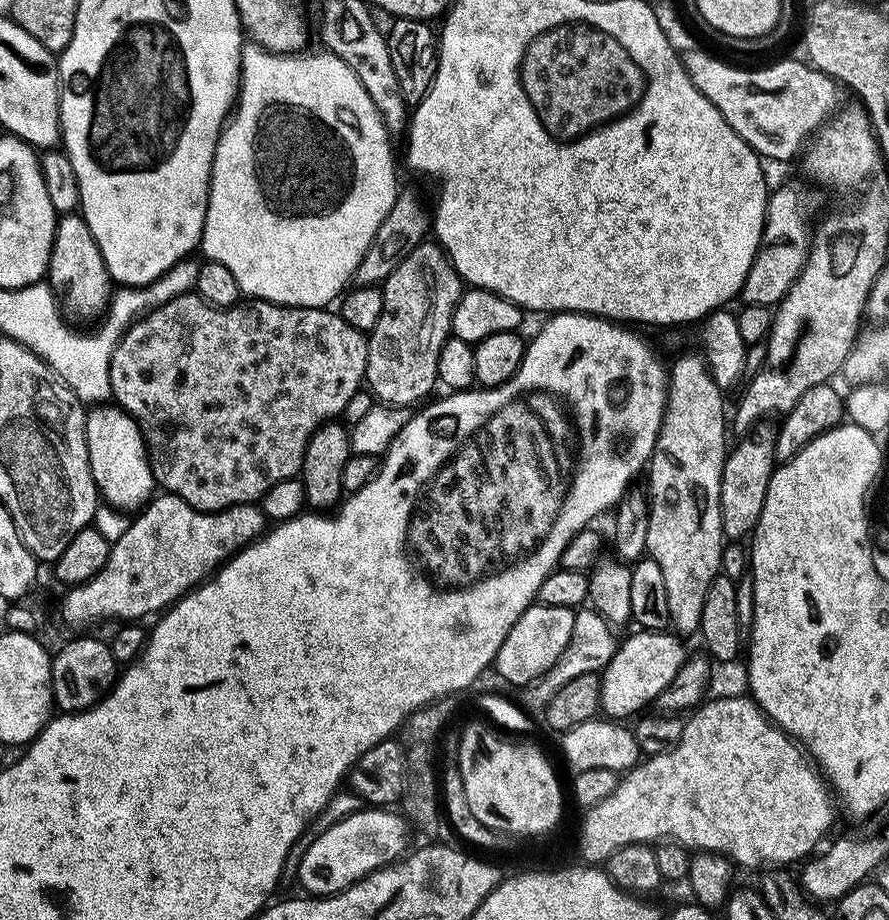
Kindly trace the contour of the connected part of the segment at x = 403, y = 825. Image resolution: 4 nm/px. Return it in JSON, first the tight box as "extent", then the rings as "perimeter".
{"extent":[298,806,410,897],"perimeter":[[[365,806],[360,812],[350,813],[324,832],[313,835],[312,844],[310,840],[298,867],[300,884],[308,891],[305,893],[313,897],[332,896],[344,892],[377,868],[395,864],[409,851],[408,828],[410,832],[409,821],[399,811]]]}

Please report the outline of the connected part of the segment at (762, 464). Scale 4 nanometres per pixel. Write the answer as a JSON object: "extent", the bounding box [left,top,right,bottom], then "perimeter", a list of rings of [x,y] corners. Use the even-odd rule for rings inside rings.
{"extent":[720,422,778,542],"perimeter":[[[761,422],[743,438],[735,441],[734,447],[724,459],[722,486],[720,487],[720,513],[722,530],[732,542],[740,542],[751,537],[758,526],[762,506],[770,486],[770,478],[778,467],[776,459],[776,432],[768,422]],[[745,536],[745,538],[743,537]]]}

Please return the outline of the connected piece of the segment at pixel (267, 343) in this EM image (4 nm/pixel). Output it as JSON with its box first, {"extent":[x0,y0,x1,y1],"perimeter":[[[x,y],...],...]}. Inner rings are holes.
{"extent":[110,291,367,512],"perimeter":[[[191,291],[175,296],[170,302],[159,304],[151,312],[145,312],[124,331],[123,338],[116,343],[110,362],[111,399],[136,419],[144,442],[148,445],[153,481],[159,487],[161,484],[165,493],[182,498],[182,502],[194,506],[199,512],[221,512],[223,508],[263,501],[265,494],[278,486],[278,482],[301,475],[311,436],[320,425],[335,421],[343,413],[346,402],[350,402],[350,398],[354,398],[354,394],[361,391],[366,380],[364,371],[367,365],[367,335],[347,324],[339,314],[328,308],[288,308],[284,304],[253,299],[237,302],[229,308],[218,308]]]}

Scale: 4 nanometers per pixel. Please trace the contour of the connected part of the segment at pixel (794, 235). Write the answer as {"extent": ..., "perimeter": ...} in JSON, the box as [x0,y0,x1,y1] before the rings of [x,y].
{"extent":[738,184,820,309],"perimeter":[[[784,184],[777,192],[775,189],[769,195],[764,233],[750,266],[750,274],[746,274],[746,282],[738,297],[741,305],[771,309],[784,299],[784,295],[790,290],[790,286],[794,286],[798,274],[804,269],[814,235],[812,215],[820,208],[819,198],[811,192],[811,187],[808,188],[803,188],[800,184]]]}

